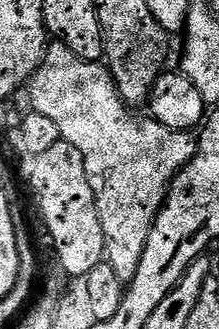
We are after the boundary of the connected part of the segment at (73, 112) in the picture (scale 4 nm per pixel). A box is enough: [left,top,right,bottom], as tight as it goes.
[28,40,198,283]

